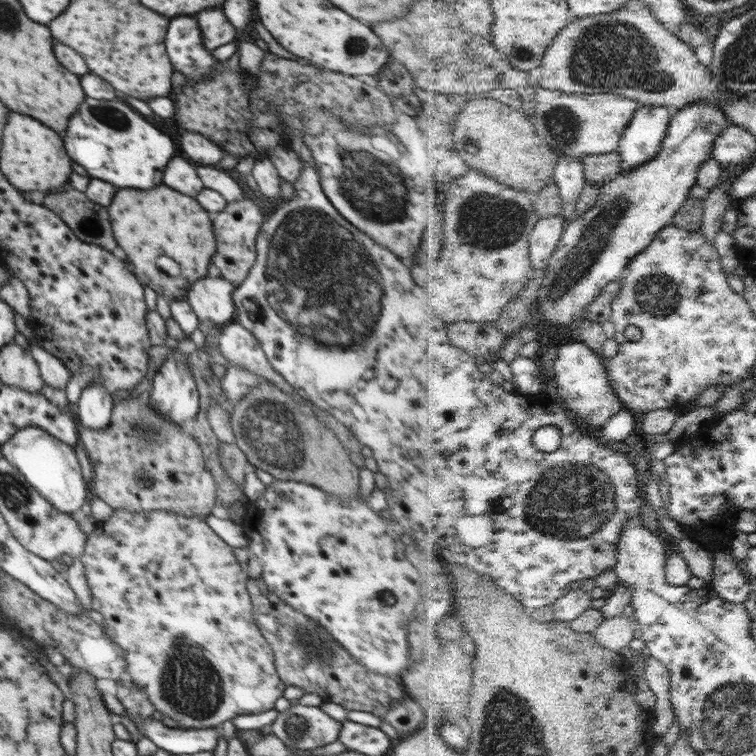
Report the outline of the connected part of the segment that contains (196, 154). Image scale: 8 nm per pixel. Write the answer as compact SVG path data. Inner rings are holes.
M192 132L182 134L180 150L188 158L192 158L192 160L196 160L196 162L200 162L200 164L208 167L216 164L225 154L223 148L214 140L204 138L200 134L192 134Z

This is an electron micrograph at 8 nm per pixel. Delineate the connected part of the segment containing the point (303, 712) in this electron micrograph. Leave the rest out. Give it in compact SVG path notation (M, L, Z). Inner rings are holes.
M292 705L289 709L279 712L276 720L268 726L268 731L284 742L285 746L300 750L312 750L318 746L326 746L338 740L341 722L331 718L318 706Z

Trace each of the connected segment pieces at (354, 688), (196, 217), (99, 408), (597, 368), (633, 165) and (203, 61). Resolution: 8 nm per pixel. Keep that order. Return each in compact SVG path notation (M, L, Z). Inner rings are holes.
M249 577L247 589L251 596L256 626L271 644L275 669L286 685L299 686L304 692L318 694L328 702L340 704L348 711L372 712L384 716L397 702L406 697L398 679L374 674L361 665L323 626L295 611L278 596L269 592L264 579ZM316 668L325 672L329 684L316 684Z
M158 186L152 190L120 190L112 200L110 208L110 222L113 237L121 248L121 255L134 266L136 278L146 286L150 286L157 294L163 294L166 299L186 299L187 290L193 282L210 274L211 258L216 252L216 237L213 222L205 208L202 208L194 198L188 198L168 186ZM160 256L168 256L176 260L180 266L180 275L171 277L156 266Z
M101 385L86 386L78 400L78 420L81 426L100 430L111 421L113 398Z
M583 341L559 347L556 360L556 380L559 398L563 405L574 413L581 425L603 429L611 418L626 408L623 400L612 387L604 356L597 354Z
M644 105L636 111L619 148L623 171L634 170L660 154L674 113L670 106L656 105Z
M194 16L172 18L166 36L166 48L172 66L193 81L203 83L215 73L213 66L217 59L205 46Z

